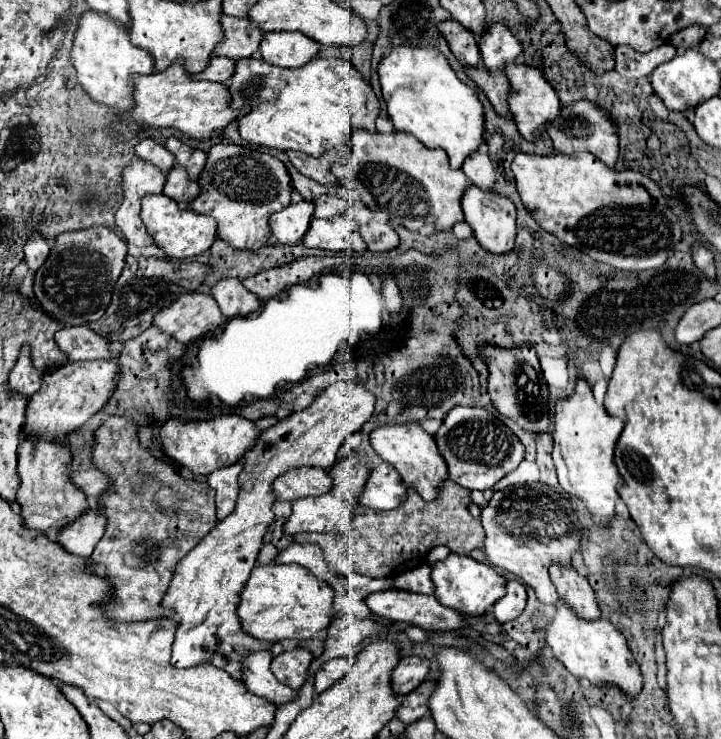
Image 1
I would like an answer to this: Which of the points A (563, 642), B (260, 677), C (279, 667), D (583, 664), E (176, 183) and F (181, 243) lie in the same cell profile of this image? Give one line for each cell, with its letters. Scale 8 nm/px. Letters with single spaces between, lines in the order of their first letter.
A D
B
C
E
F

